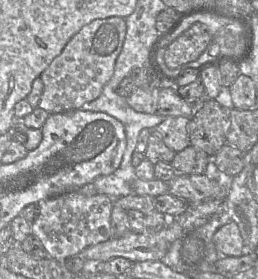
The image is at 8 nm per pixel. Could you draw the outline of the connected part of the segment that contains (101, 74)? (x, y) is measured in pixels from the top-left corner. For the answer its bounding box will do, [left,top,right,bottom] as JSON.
[38,17,126,114]

